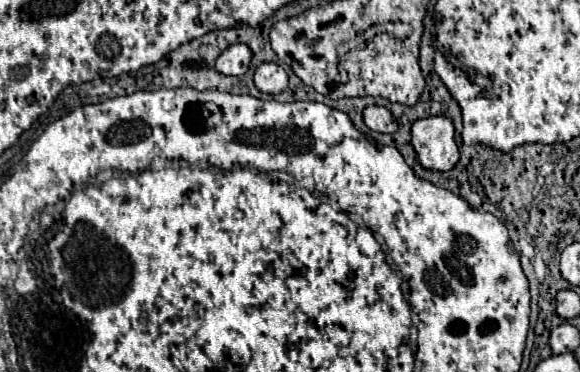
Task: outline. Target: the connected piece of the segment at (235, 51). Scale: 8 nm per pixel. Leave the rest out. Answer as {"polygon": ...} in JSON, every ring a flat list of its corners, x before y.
{"polygon":[[231,44,217,58,215,68,225,76,241,76,247,72,251,62,251,50,247,44]]}

